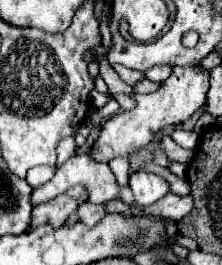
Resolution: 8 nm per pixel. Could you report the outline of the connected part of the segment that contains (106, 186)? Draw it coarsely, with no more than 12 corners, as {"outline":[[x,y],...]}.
{"outline":[[72,156],[50,182],[32,190],[32,206],[80,184],[94,204],[134,202],[108,164]]}

